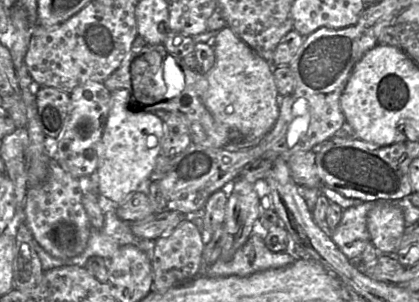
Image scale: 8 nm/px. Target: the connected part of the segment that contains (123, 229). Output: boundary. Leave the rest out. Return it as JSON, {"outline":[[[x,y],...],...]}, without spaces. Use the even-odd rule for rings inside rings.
{"outline":[[[113,202],[103,204],[104,224],[101,229],[92,227],[85,250],[72,258],[61,259],[48,254],[36,241],[35,249],[42,264],[42,269],[48,270],[62,266],[85,267],[87,260],[93,256],[100,256],[108,262],[116,251],[125,245],[134,245],[145,252],[150,259],[154,249],[154,241],[141,239],[131,230],[131,223],[121,220],[116,214],[116,205]]]}

